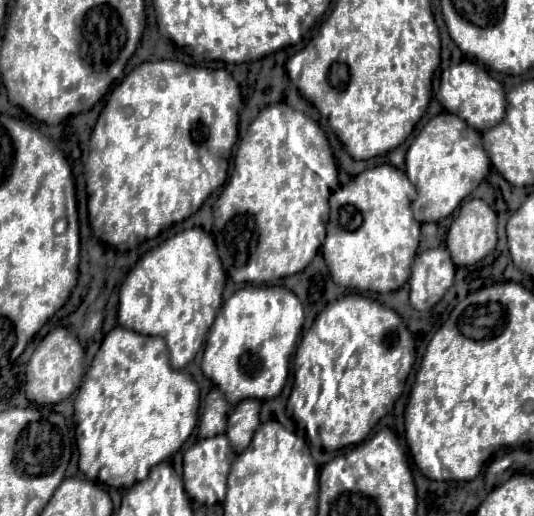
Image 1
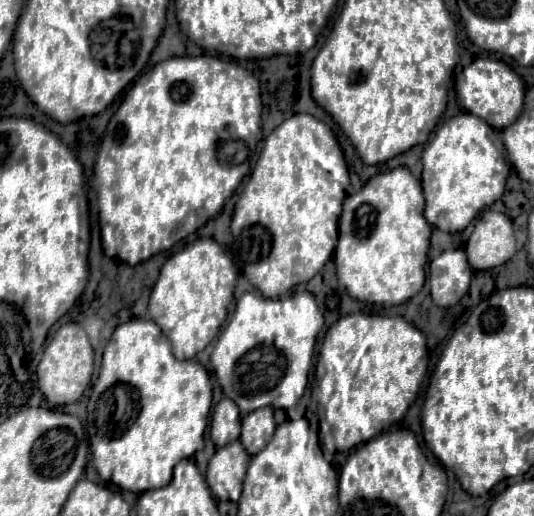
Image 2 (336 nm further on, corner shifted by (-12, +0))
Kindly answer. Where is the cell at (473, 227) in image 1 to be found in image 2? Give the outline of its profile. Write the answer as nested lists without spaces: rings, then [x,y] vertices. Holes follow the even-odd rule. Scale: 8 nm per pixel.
[[[482,212],[466,244],[470,266],[474,270],[488,270],[504,264],[514,254],[516,238],[512,232],[512,220],[502,212]]]

